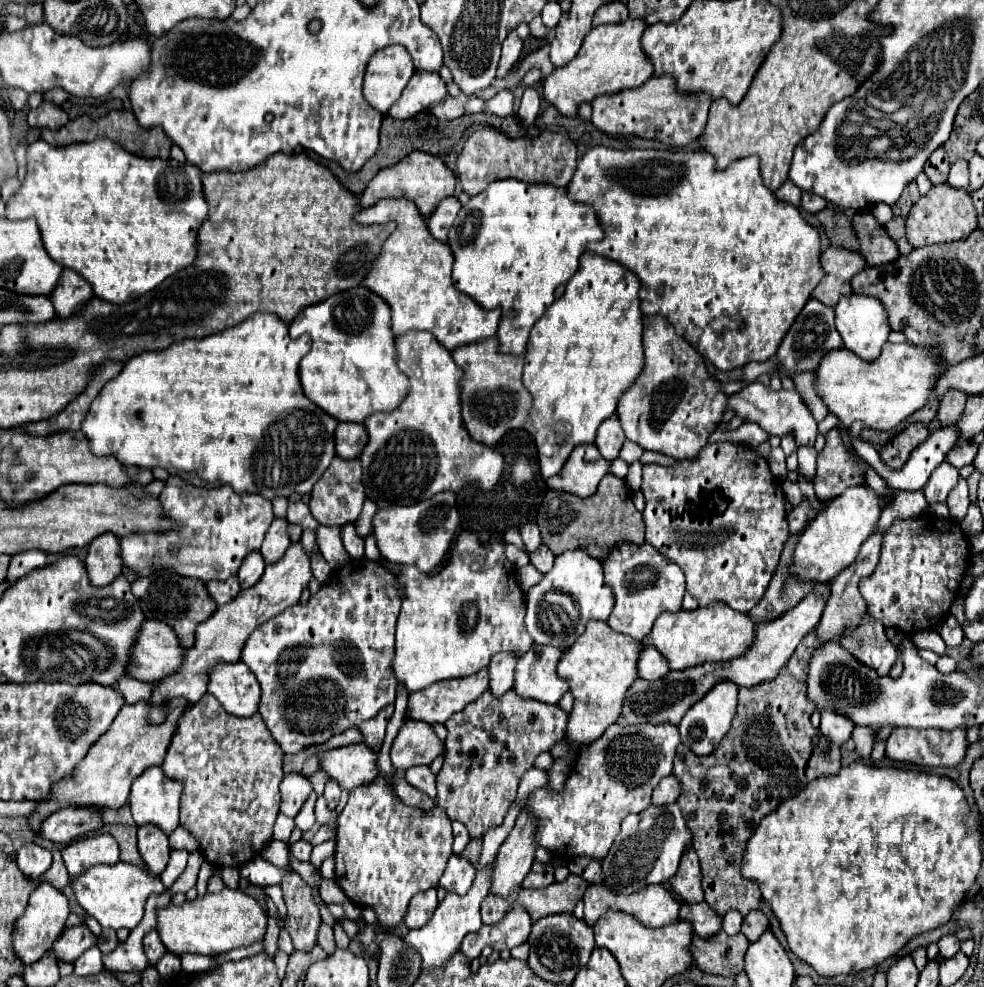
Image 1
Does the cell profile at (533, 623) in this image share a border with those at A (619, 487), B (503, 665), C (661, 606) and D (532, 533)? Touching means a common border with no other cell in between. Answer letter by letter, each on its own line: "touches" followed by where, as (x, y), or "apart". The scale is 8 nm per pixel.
A: touches (583, 551)
B: apart
C: touches (609, 587)
D: apart

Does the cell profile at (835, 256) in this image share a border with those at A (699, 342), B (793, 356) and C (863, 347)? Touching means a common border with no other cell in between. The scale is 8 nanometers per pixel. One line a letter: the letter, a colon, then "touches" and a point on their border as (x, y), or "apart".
A: touches (823, 278)
B: touches (821, 301)
C: touches (839, 298)

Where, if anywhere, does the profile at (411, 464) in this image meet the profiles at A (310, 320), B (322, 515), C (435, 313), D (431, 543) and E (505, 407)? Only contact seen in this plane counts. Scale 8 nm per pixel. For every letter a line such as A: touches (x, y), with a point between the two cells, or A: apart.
A: touches (405, 375)
B: touches (362, 478)
C: touches (431, 333)
D: touches (412, 503)
E: touches (461, 404)

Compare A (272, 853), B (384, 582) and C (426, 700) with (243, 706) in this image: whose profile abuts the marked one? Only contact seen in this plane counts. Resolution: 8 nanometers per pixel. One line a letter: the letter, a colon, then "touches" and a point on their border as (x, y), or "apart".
A: apart
B: touches (257, 681)
C: apart

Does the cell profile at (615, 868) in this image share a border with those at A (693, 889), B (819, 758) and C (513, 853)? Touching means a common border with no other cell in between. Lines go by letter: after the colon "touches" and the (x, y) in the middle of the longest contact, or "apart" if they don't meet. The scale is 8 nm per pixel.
A: touches (678, 865)
B: touches (685, 823)
C: apart

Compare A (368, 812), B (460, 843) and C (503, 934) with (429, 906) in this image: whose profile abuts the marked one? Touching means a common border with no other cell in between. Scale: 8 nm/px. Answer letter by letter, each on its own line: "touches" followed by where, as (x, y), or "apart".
A: touches (412, 897)
B: apart
C: apart

